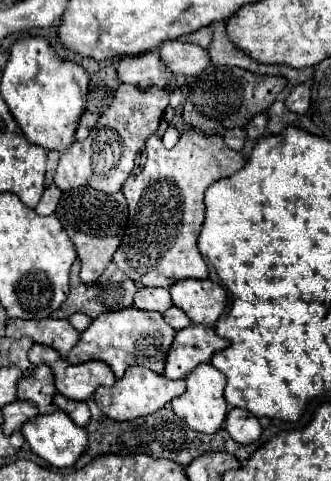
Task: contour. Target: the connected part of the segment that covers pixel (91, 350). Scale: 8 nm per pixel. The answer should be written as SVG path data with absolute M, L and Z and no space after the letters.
M122 308L122 310L114 310L114 312L104 312L90 322L90 326L84 330L84 334L80 334L78 344L70 350L66 360L70 364L102 360L102 362L110 364L116 378L120 378L124 374L124 370L134 364L146 366L160 374L164 368L164 354L168 352L174 334L176 334L176 330L164 322L160 312L144 312L138 308Z

